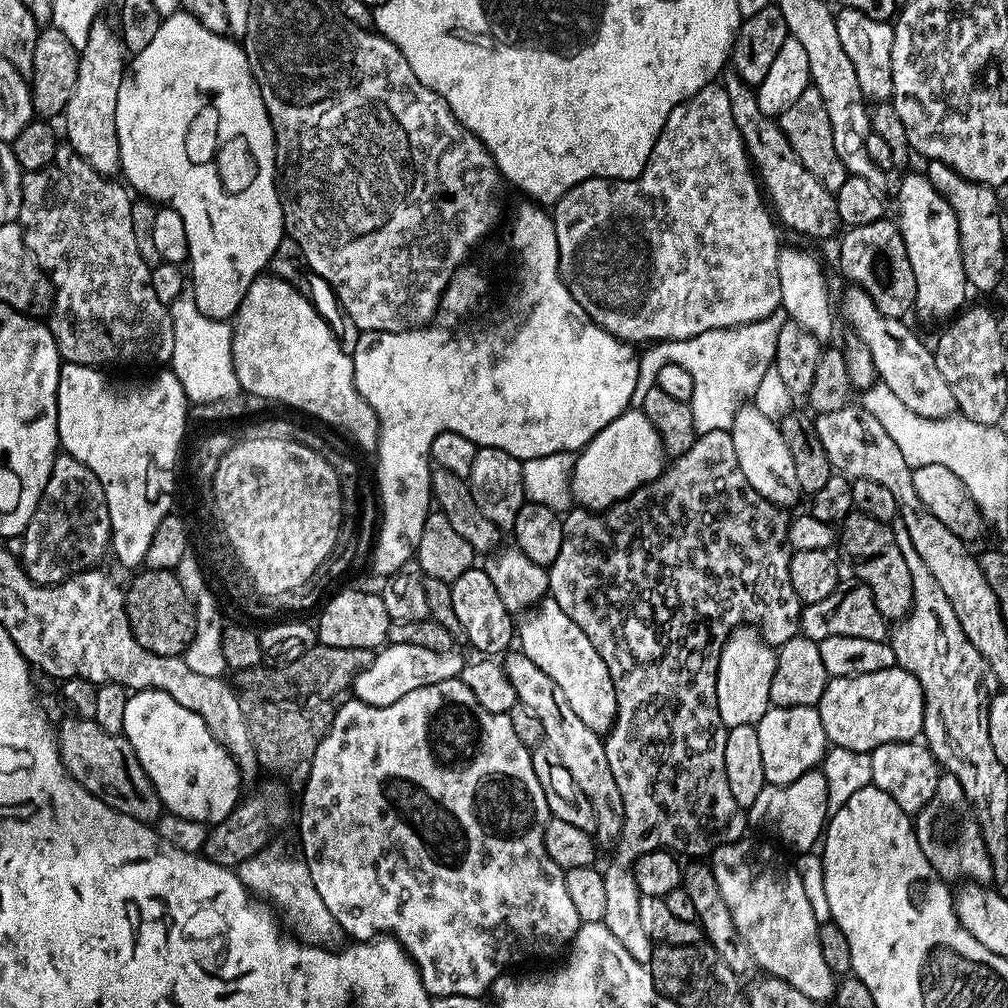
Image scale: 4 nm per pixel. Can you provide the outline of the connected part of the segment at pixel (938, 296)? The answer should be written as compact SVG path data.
M923 171L906 173L900 180L896 196L900 199L898 223L902 242L906 242L910 270L914 270L915 315L920 315L924 320L951 321L965 307L964 299L970 293L962 262L958 218L950 202L934 190L930 178Z

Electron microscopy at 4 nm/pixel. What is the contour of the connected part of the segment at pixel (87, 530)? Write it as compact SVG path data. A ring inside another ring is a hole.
M67 454L57 455L50 482L42 490L38 510L34 510L22 539L24 545L18 559L35 584L60 584L80 572L95 569L99 565L96 563L109 555L112 527L106 494L102 494L102 482L94 478L90 466L82 466L78 458Z

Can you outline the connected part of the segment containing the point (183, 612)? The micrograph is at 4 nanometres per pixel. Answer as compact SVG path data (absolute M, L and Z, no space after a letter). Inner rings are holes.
M140 570L135 573L132 585L127 585L124 594L126 618L138 646L163 656L183 657L196 629L194 605L189 600L182 582L173 570Z

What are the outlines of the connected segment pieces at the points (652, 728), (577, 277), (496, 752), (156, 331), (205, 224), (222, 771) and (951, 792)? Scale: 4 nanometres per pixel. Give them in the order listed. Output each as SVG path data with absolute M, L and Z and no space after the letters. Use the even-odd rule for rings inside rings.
M714 430L713 432L697 435L694 446L690 446L690 450L686 450L686 454L675 457L665 467L664 473L658 479L652 480L648 484L643 484L636 492L630 493L625 500L619 500L618 503L612 505L610 508L603 509L599 514L587 508L573 507L563 517L563 521L564 537L562 538L562 550L558 550L558 558L554 558L554 562L548 568L548 590L551 599L556 600L558 606L562 606L562 610L566 610L566 614L570 614L570 618L574 618L574 622L578 622L578 626L582 626L582 634L586 634L586 638L590 638L590 642L594 642L594 650L598 650L598 654L602 654L602 662L606 662L606 670L610 670L610 678L614 678L614 694L618 698L616 720L612 723L612 729L603 737L603 742L607 761L610 762L611 773L614 774L614 779L618 784L618 791L622 798L622 807L625 810L625 822L620 841L614 845L616 857L613 858L612 864L603 865L602 868L604 881L606 882L606 914L602 923L606 926L606 930L610 930L610 934L614 934L614 938L618 938L618 942L622 942L622 947L633 956L634 962L648 966L652 962L652 949L654 945L652 939L645 933L644 927L642 927L638 918L638 902L640 901L641 894L638 890L638 882L634 882L634 870L632 869L638 862L638 858L642 858L642 854L646 854L647 852L658 852L661 850L679 854L681 857L688 856L684 858L704 858L711 854L715 848L722 846L726 842L745 839L747 832L744 831L749 831L750 828L745 809L740 808L738 802L734 802L734 794L730 794L730 782L726 778L726 738L728 737L728 729L725 728L722 718L718 714L718 694L716 693L716 687L718 686L718 658L728 635L734 629L744 625L758 626L760 636L765 642L773 646L790 642L790 638L800 635L800 610L802 605L798 594L794 594L794 585L790 583L790 558L793 553L793 549L788 543L790 516L787 511L781 510L777 505L771 504L766 498L762 498L762 494L758 494L758 490L754 490L754 486L750 486L750 482L746 482L746 478L742 475L742 470L738 466L738 454L734 454L734 442L732 441L731 431L723 432L722 430Z
M719 83L707 84L702 90L698 90L698 94L670 110L670 118L666 118L666 126L658 142L654 142L654 150L649 155L648 165L642 169L639 176L630 180L612 178L607 182L605 177L597 176L586 182L578 182L578 186L562 194L562 198L551 209L550 215L554 222L554 234L558 234L560 275L563 276L570 294L574 294L574 302L578 302L578 306L582 306L582 310L590 314L592 321L602 326L602 330L614 334L620 340L627 340L633 346L640 346L645 342L688 339L708 330L758 322L760 319L768 318L780 307L778 258L782 241L776 237L778 224L773 213L766 207L757 173L744 147L744 138L735 125L733 111L730 110L729 95Z
M458 678L410 690L410 694L398 698L398 702L390 702L390 706L370 706L361 700L348 698L332 713L332 725L322 742L318 742L318 750L314 750L314 762L310 762L310 774L302 785L302 792L304 797L298 800L298 847L306 858L310 878L314 878L314 890L318 890L322 902L326 902L326 910L334 914L345 937L353 941L375 940L381 934L391 934L416 963L429 996L483 997L492 983L505 975L507 968L504 967L515 956L528 960L531 956L563 953L576 937L581 922L572 900L566 895L565 869L559 868L554 858L546 854L544 835L550 813L546 794L542 794L542 786L534 775L531 751L518 742L518 734L514 734L508 714L490 714L490 710L482 707L478 698L474 698L473 692Z
M60 146L57 147L56 153L54 154L54 158L52 162L48 164L42 170L38 170L37 172L29 172L24 177L24 181L22 182L22 210L20 211L20 219L18 221L20 229L24 232L24 241L26 242L26 246L30 250L30 254L32 257L36 259L36 264L48 275L48 279L52 281L52 287L54 289L52 293L52 307L50 309L50 317L52 316L52 320L50 319L50 327L52 333L54 334L54 342L58 346L58 350L60 351L60 358L61 361L70 363L70 364L85 364L86 366L90 366L91 368L99 368L103 369L105 366L104 364L160 364L156 366L164 366L169 363L172 359L172 355L174 354L174 326L172 325L172 314L169 308L169 305L163 304L158 300L156 294L154 294L154 287L151 286L151 274L152 269L148 268L146 263L143 262L142 257L138 254L137 249L137 241L134 238L134 231L133 231L133 223L131 221L131 206L133 203L133 197L130 195L129 189L125 187L123 183L115 184L117 181L112 178L105 178L97 174L93 168L81 158L73 150L73 148L69 148L67 146Z
M179 10L169 16L163 17L160 21L160 32L154 34L154 38L150 38L150 43L146 45L146 50L135 53L131 57L130 63L127 65L124 73L124 81L122 86L118 86L118 114L116 115L116 133L118 134L118 154L120 155L120 172L126 181L127 187L131 189L137 197L147 201L155 202L160 206L167 206L178 210L179 216L182 218L182 226L186 226L186 242L188 243L188 259L187 267L192 267L192 276L190 272L190 294L194 298L194 302L198 306L198 310L202 310L202 314L206 314L206 318L214 318L215 320L231 321L235 317L238 306L242 306L242 298L246 298L246 290L250 290L250 286L258 279L262 273L271 265L274 250L278 250L278 246L286 239L286 229L284 226L284 208L280 205L280 193L278 191L278 177L276 175L276 139L274 138L274 126L270 122L270 114L266 110L266 102L262 102L262 90L258 90L258 82L254 78L254 74L250 70L250 62L247 54L244 53L243 43L237 42L231 35L221 34L212 30L206 30L206 26L202 26L202 22L198 22L196 18L191 16L189 12Z
M149 688L133 691L126 702L122 734L154 782L161 805L171 815L211 826L225 820L240 803L240 765L210 734L210 726L194 710L178 706L170 694Z
M941 775L938 790L934 790L934 798L926 802L922 811L915 813L914 827L918 846L922 846L922 854L926 854L930 866L934 866L936 873L945 882L960 880L956 882L984 886L992 880L990 854L986 850L986 842L982 842L982 830L958 778Z

